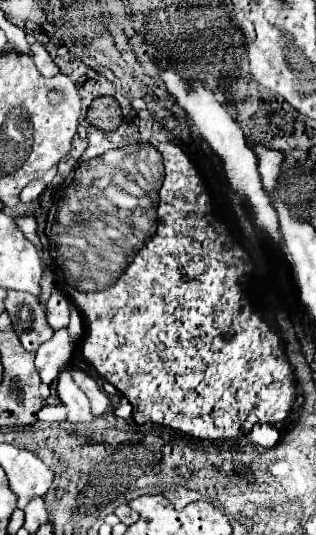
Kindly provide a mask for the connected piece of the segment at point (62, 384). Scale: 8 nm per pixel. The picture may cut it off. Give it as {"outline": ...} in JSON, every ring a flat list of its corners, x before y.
{"outline":[[61,368,57,374,57,396,61,400,61,404,67,408,67,418,73,424,87,424,91,422,95,416,91,414,89,408,89,400,87,396,81,392,81,388,73,382,71,372,67,368]]}

